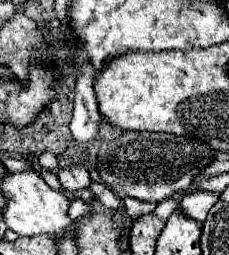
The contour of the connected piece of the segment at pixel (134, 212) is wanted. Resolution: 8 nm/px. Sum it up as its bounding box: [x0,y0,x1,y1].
[125,198,155,218]

